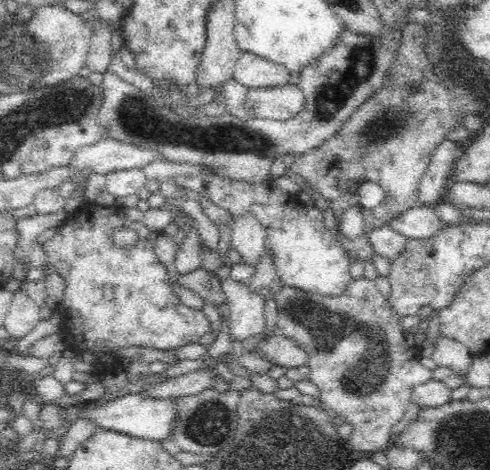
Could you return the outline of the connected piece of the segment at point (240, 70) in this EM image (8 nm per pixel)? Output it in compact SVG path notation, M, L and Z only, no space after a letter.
M248 52L240 54L233 68L233 78L248 90L286 86L289 76L283 66Z

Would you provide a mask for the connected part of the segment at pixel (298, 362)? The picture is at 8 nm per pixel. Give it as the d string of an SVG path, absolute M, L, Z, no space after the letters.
M277 334L261 342L257 351L263 354L272 364L296 368L304 366L309 361L309 354L295 340Z

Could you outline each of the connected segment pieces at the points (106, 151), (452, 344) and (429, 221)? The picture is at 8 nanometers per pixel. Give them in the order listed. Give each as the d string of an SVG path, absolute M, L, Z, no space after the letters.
M102 139L96 144L82 147L69 164L75 170L87 170L98 174L141 169L146 164L162 159L163 154L153 148L130 144L122 140Z
M440 337L436 343L436 349L432 360L437 366L443 366L452 370L454 376L465 379L470 376L474 356L470 349L457 340L448 337Z
M430 205L409 208L387 224L407 240L430 238L446 225L438 219L434 206Z

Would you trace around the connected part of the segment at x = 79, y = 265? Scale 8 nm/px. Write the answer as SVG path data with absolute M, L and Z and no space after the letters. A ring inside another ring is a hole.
M90 202L90 206L84 206L74 216L74 226L60 226L56 236L43 246L50 265L66 283L64 300L57 310L64 329L61 334L68 338L71 351L77 355L92 350L98 370L106 370L111 366L115 360L112 354L118 348L138 346L144 350L177 351L186 344L199 343L201 338L212 332L203 312L186 308L173 292L169 274L156 255L155 241L161 235L160 232L151 232L142 222L130 221L124 214L125 210L117 204L102 207ZM118 227L131 228L140 235L140 242L132 250L115 248L111 242L111 235Z

